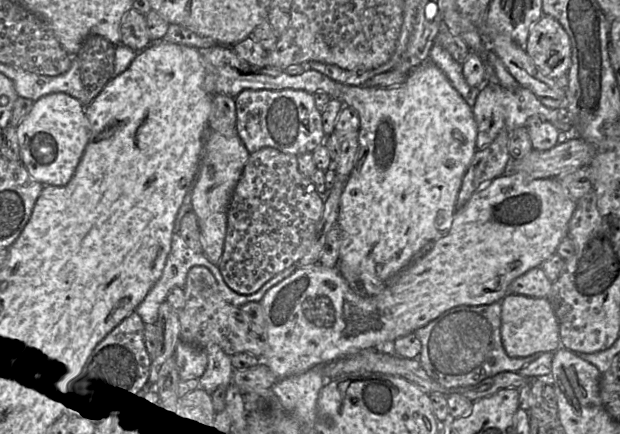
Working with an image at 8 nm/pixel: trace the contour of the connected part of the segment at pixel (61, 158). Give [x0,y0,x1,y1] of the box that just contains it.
[16,92,90,185]

